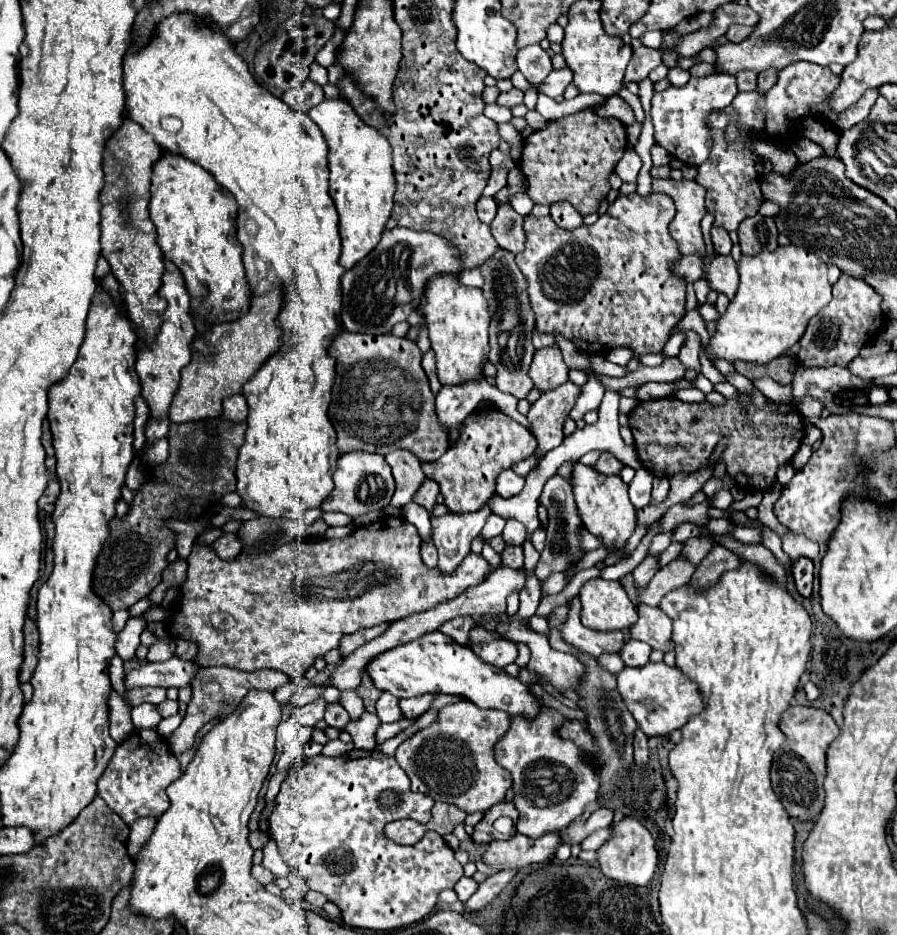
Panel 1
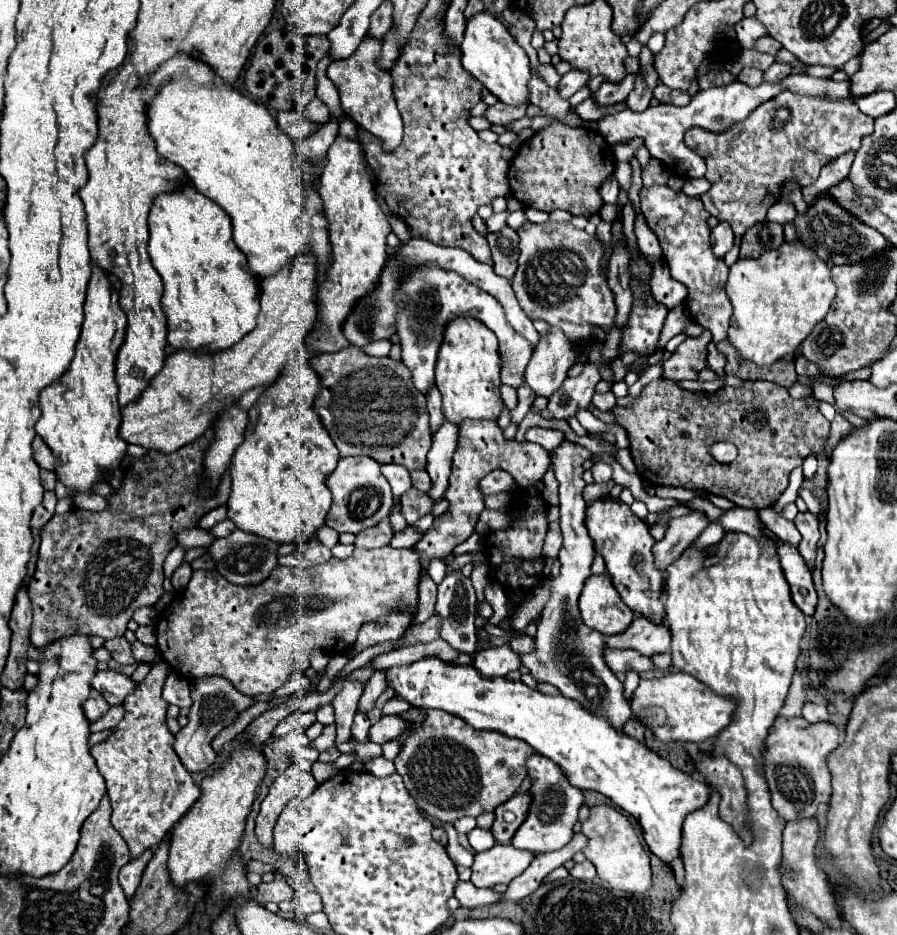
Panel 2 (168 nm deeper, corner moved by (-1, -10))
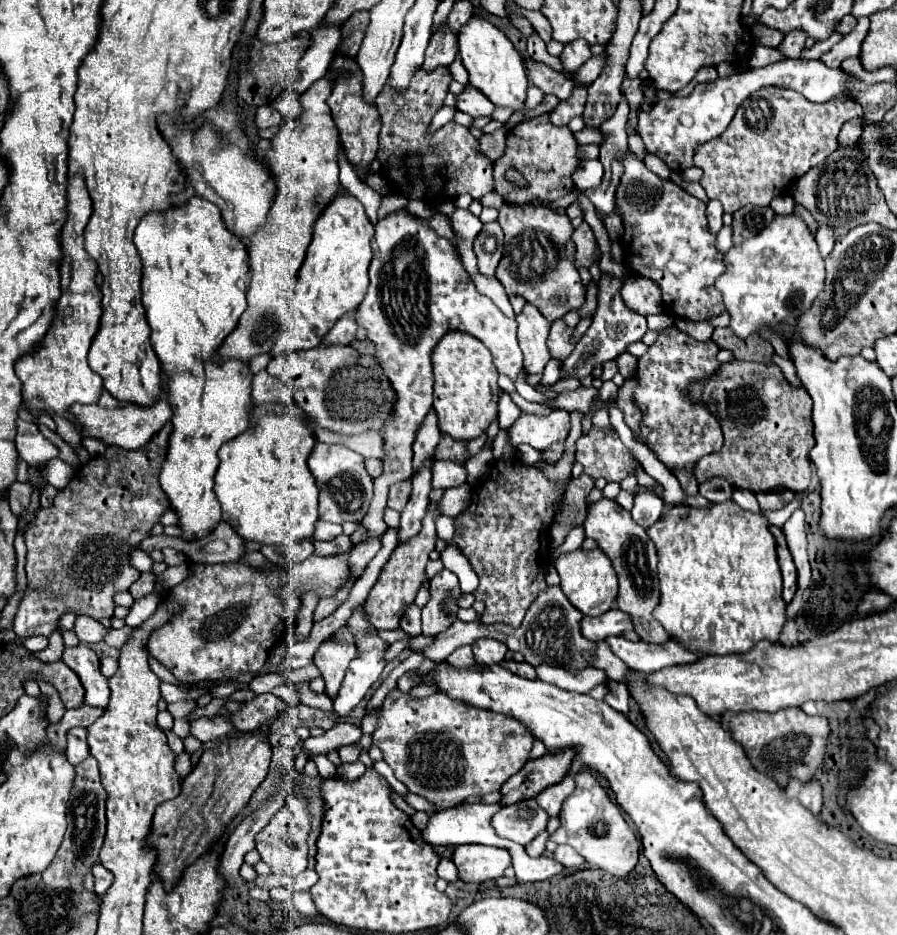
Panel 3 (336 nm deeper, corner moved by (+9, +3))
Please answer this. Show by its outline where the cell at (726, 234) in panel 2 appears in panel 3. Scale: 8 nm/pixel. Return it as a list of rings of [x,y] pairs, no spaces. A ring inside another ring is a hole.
[[[710,200],[710,202],[708,202],[706,218],[708,218],[708,226],[710,226],[710,232],[718,234],[718,230],[722,228],[722,204],[720,204],[718,200]]]

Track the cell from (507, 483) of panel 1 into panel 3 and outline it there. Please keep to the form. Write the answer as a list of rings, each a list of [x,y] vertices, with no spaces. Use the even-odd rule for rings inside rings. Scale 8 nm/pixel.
[[[434,460],[434,470],[432,470],[432,488],[454,488],[466,482],[466,468],[456,462],[448,460]]]

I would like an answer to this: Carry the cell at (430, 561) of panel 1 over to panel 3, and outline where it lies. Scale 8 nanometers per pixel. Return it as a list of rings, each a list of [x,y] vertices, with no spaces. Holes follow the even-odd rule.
[[[410,606],[408,612],[404,614],[404,618],[400,620],[400,628],[410,634],[410,636],[418,636],[420,634],[420,608],[418,606]]]

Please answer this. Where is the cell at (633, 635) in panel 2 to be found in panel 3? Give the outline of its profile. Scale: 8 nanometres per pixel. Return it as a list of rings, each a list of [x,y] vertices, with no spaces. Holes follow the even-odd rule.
[[[612,608],[602,616],[594,616],[594,618],[584,616],[580,622],[580,630],[584,638],[600,642],[600,640],[606,640],[608,636],[618,636],[626,630],[634,630],[634,626],[630,624],[628,614],[622,614],[620,610]]]

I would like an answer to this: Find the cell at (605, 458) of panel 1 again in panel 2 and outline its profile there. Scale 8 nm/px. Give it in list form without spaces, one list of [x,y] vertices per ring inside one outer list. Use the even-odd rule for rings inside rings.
[[[608,481],[608,483],[590,483],[584,489],[584,499],[586,501],[592,501],[592,499],[608,497],[608,493],[610,493],[612,487],[614,487],[614,481]]]

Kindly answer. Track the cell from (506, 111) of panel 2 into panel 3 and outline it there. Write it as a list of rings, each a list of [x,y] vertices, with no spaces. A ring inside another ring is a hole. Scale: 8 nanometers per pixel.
[[[464,86],[460,94],[456,94],[456,110],[476,118],[476,116],[490,116],[494,110],[494,104],[480,92],[474,90],[474,86]]]

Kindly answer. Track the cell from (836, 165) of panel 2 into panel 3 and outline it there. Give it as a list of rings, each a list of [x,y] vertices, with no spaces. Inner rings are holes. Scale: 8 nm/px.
[[[854,118],[854,120],[846,122],[846,126],[842,126],[840,136],[838,136],[840,146],[854,146],[854,144],[858,144],[860,134],[862,134],[862,128],[864,128],[862,118]]]

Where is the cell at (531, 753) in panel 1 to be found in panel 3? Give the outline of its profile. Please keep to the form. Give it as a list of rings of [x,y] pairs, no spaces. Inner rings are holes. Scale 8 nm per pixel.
[[[534,798],[510,804],[498,810],[490,820],[494,832],[500,838],[508,838],[522,846],[526,846],[534,840],[534,836],[546,830],[546,822],[548,814],[536,804]]]

